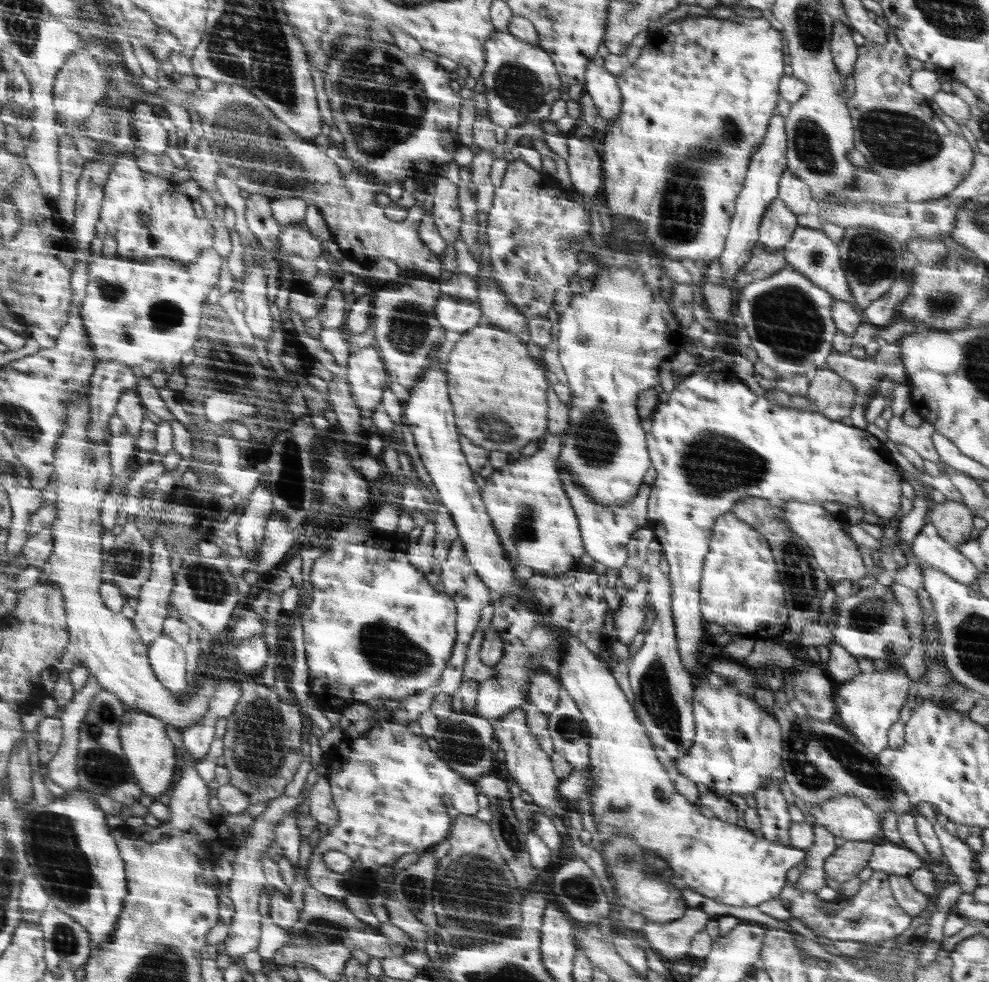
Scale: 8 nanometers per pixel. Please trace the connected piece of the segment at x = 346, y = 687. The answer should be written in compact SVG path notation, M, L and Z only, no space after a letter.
M386 536L380 540L368 540L368 542L346 542L346 544L336 544L332 546L324 556L320 556L313 564L310 572L310 582L314 594L310 607L302 615L302 628L304 634L304 646L306 647L306 661L308 664L310 692L318 700L322 710L333 708L342 710L354 703L366 703L368 700L390 699L402 700L407 696L429 689L436 684L441 672L446 668L448 660L452 656L454 644L456 644L456 603L452 601L450 595L442 592L438 593L430 587L426 581L426 576L416 570L409 563L406 554L407 544L399 541L399 538Z

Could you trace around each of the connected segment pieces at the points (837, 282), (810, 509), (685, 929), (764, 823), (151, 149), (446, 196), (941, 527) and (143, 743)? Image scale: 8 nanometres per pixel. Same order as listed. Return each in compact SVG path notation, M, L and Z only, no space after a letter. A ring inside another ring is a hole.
M799 226L783 249L783 253L788 265L809 277L814 284L820 285L820 288L824 288L838 300L849 302L853 310L859 314L860 322L867 322L863 309L855 304L845 272L842 270L839 248L822 230Z
M792 500L792 504L786 502L786 508L783 508L783 511L785 519L789 523L792 522L792 528L796 528L797 535L802 537L812 549L819 567L827 574L833 587L842 580L858 582L867 576L867 567L858 552L859 545L854 546L854 542L848 538L849 534L842 530L842 526L848 524L846 515L845 522L842 522L838 514L824 512L820 504L806 504L806 502L796 502L796 500Z
M698 907L688 908L685 914L688 914L688 916L673 920L672 924L648 922L642 928L642 934L650 942L652 949L666 960L688 954L692 936L704 929L706 923L714 918L707 913L702 918L704 911L698 909ZM694 914L698 914L698 916L694 916Z
M766 783L754 793L759 814L760 836L790 846L788 827L792 824L791 806L788 796L783 796L776 783Z
M136 103L133 106L132 125L136 130L138 146L145 148L148 153L162 154L170 146L170 134L160 122L158 108L148 103Z
M438 173L432 194L434 224L442 240L454 245L454 242L460 240L460 220L463 220L461 208L458 208L459 186L448 182Z
M954 500L936 503L930 512L930 522L948 544L958 549L972 534L972 512Z
M127 708L122 720L123 747L129 756L129 761L135 770L140 786L148 796L165 800L172 790L172 782L176 778L176 745L168 736L168 722L138 708Z

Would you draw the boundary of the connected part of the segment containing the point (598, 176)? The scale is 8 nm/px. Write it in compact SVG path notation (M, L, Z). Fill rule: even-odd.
M568 137L568 172L576 195L589 195L594 199L602 186L601 156L599 147L588 145L581 138Z

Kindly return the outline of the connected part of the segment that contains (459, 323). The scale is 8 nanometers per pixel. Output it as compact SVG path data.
M443 294L437 298L435 312L439 323L446 330L461 333L465 333L470 328L476 328L481 316L481 310L476 302Z

